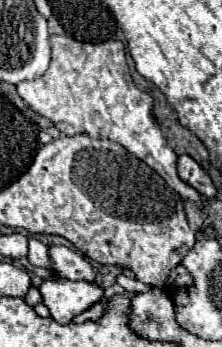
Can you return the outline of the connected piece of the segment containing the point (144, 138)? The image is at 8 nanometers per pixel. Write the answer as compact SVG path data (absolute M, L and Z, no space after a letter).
M52 35L50 45L52 45L52 61L50 61L48 71L40 79L22 81L16 85L18 95L30 105L30 109L36 111L38 115L50 119L62 135L86 133L90 137L106 137L110 141L120 143L128 153L132 153L134 157L138 157L146 165L150 165L150 169L154 169L184 201L192 201L200 209L204 209L206 199L192 185L184 183L178 177L178 171L176 171L178 155L168 145L168 141L164 139L160 127L154 123L152 97L148 93L140 91L130 77L124 45L120 41L114 41L114 39L108 39L104 43L82 43L82 41L76 41L74 37L68 37L68 35Z

